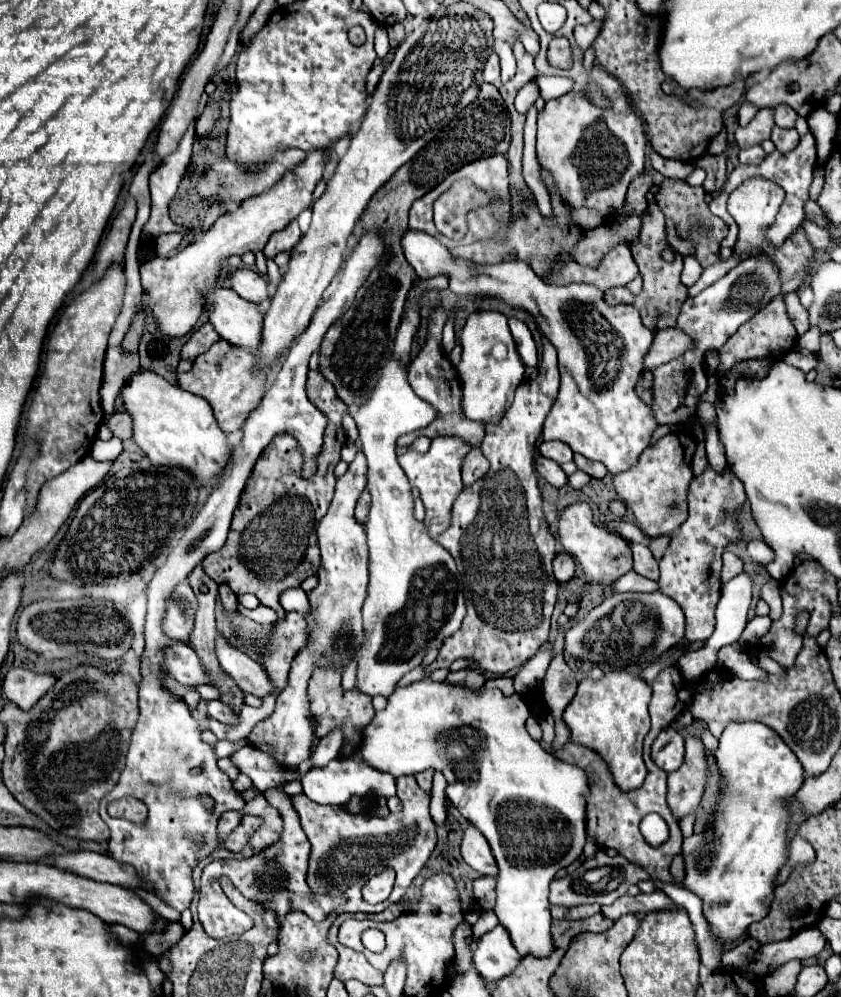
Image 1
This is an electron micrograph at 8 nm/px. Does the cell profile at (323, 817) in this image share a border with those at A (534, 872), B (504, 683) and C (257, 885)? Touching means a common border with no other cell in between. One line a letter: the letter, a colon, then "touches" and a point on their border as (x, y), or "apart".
A: touches (405, 775)
B: apart
C: touches (308, 858)

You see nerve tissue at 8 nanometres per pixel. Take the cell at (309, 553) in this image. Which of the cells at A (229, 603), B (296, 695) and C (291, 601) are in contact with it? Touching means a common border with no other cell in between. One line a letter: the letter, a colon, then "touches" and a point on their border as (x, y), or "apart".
A: touches (229, 588)
B: touches (318, 522)
C: touches (279, 595)

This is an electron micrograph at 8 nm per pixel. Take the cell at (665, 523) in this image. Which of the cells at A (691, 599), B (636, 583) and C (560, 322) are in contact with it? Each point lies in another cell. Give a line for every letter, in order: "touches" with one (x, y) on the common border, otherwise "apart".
A: touches (687, 507)
B: apart
C: touches (634, 464)

